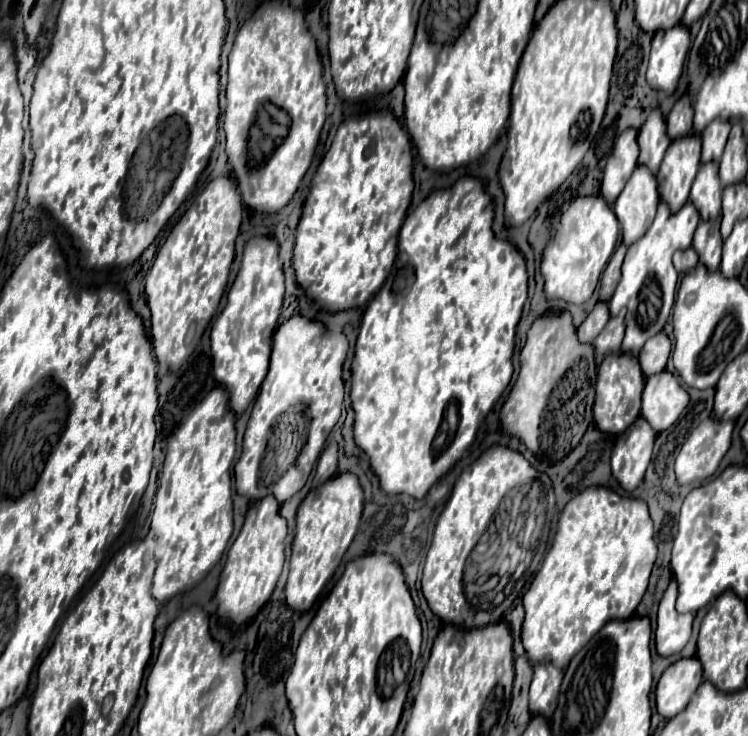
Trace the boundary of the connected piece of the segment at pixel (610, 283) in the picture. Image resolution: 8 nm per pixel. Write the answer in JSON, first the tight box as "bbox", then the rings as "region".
{"bbox":[599,244,627,302],"region":[[[621,244],[621,246],[615,250],[615,254],[611,256],[611,260],[609,260],[609,264],[607,264],[607,268],[605,268],[603,276],[601,276],[599,298],[601,298],[603,302],[609,302],[609,300],[611,300],[611,296],[613,296],[617,284],[619,284],[619,278],[621,278],[621,264],[623,264],[625,252],[627,252],[627,248],[625,248],[625,244]]]}

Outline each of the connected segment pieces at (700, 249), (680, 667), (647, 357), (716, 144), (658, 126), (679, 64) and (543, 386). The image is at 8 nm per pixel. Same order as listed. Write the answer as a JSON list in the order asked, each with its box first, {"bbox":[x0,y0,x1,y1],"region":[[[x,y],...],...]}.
[{"bbox":[693,220,723,272],"region":[[[719,220],[699,222],[699,228],[695,232],[693,248],[699,254],[699,260],[703,266],[707,266],[709,272],[715,272],[721,264],[721,248],[723,238],[719,234]]]},{"bbox":[655,658,703,720],"region":[[[683,658],[669,666],[655,688],[657,712],[667,720],[677,716],[681,710],[685,710],[701,682],[703,670],[697,658]]]},{"bbox":[637,332,671,376],"region":[[[665,332],[647,340],[647,344],[643,346],[643,352],[639,352],[639,356],[637,356],[643,374],[655,376],[655,374],[663,372],[667,366],[669,354],[671,354],[671,342],[669,342]]]},{"bbox":[701,124,731,164],"region":[[[711,124],[707,132],[703,132],[703,154],[701,154],[701,164],[707,162],[719,162],[729,138],[731,124]]]},{"bbox":[637,110,671,174],"region":[[[653,110],[647,122],[643,124],[639,136],[637,136],[641,154],[639,154],[639,164],[647,166],[653,174],[657,174],[661,160],[671,144],[671,138],[667,136],[667,126],[661,116],[661,110]]]},{"bbox":[647,26,689,94],"region":[[[675,26],[671,30],[659,30],[653,36],[647,82],[653,90],[673,94],[683,72],[685,56],[689,52],[689,30]]]},{"bbox":[501,314,593,452],"region":[[[545,314],[537,318],[527,334],[527,344],[519,354],[521,372],[511,388],[507,402],[501,408],[501,426],[509,436],[517,436],[531,452],[539,450],[539,426],[543,422],[543,410],[547,406],[549,394],[565,376],[565,372],[581,358],[593,364],[593,346],[579,344],[575,336],[575,326],[571,324],[571,314]]]}]

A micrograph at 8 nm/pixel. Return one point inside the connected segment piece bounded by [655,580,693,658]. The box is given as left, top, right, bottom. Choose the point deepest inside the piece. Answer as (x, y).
(673, 631)

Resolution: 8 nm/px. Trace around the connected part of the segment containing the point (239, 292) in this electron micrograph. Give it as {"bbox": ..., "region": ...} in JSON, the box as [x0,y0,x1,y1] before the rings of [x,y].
{"bbox":[211,238,285,414],"region":[[[251,238],[243,252],[241,270],[229,290],[227,306],[211,328],[213,374],[215,380],[229,392],[229,406],[235,414],[243,414],[247,410],[267,376],[271,342],[281,314],[283,294],[285,276],[277,242],[273,238]]]}

